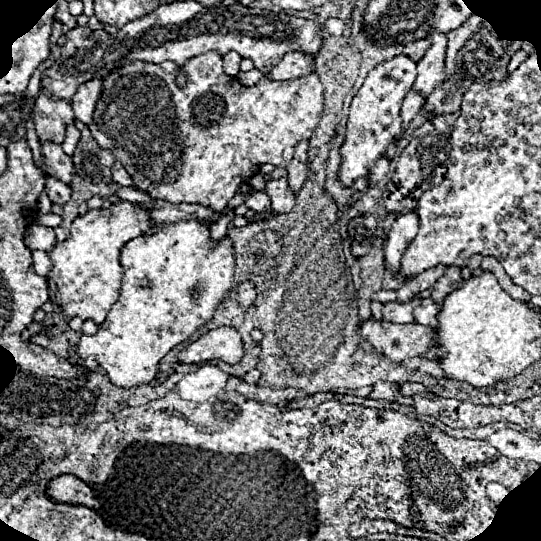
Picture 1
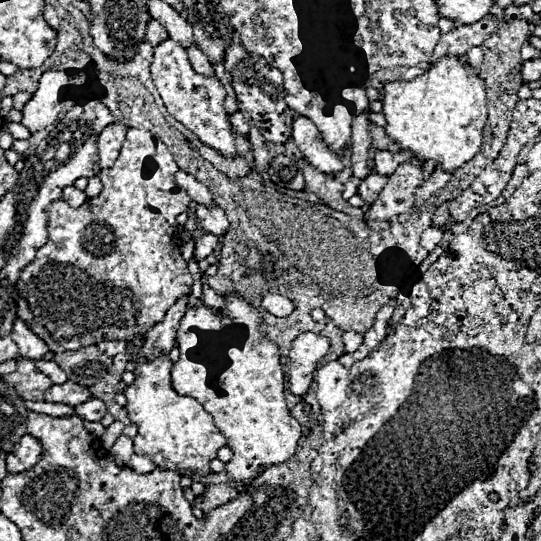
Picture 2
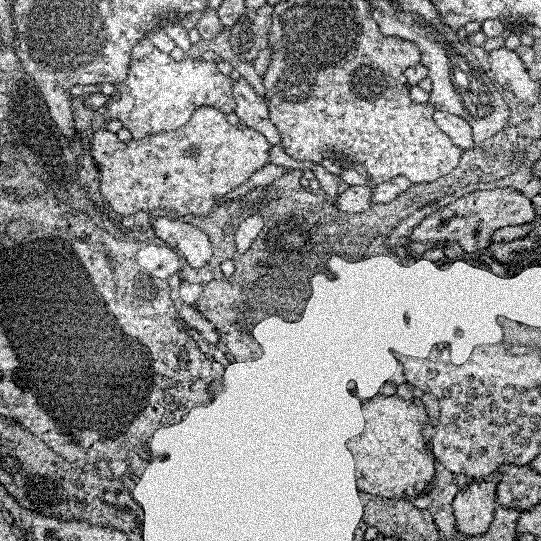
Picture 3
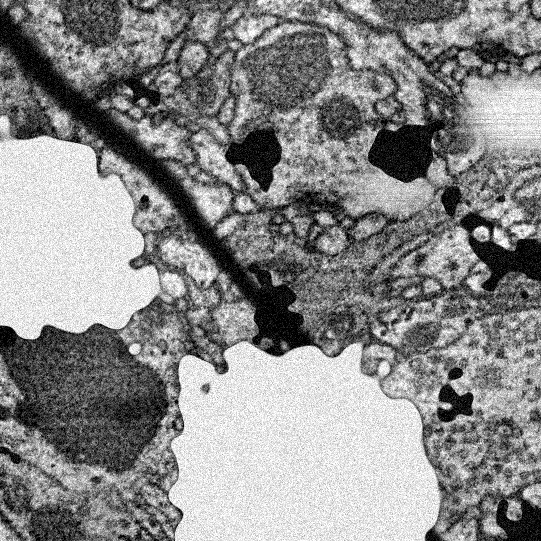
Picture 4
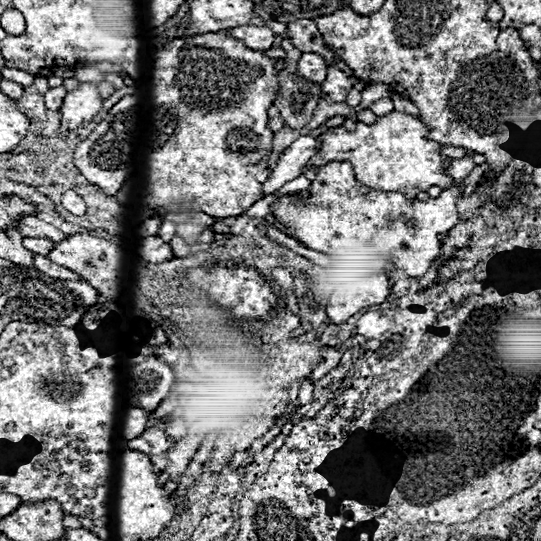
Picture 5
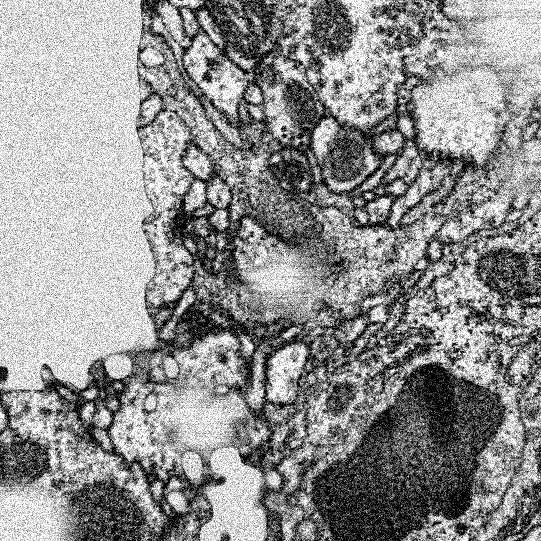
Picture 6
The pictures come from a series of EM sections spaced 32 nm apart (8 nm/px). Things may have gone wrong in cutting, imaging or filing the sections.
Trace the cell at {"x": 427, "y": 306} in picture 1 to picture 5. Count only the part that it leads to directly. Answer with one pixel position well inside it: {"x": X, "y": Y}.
{"x": 176, "y": 428}

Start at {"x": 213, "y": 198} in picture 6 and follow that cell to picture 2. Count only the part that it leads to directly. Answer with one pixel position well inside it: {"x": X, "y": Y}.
{"x": 213, "y": 219}

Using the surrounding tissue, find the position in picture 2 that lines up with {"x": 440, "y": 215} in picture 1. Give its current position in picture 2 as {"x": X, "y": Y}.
{"x": 311, "y": 97}

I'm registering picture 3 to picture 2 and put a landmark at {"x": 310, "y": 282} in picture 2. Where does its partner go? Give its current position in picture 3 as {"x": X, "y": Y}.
{"x": 259, "y": 271}

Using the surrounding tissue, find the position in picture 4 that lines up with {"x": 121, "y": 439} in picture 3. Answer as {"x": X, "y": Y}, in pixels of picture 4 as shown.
{"x": 131, "y": 468}

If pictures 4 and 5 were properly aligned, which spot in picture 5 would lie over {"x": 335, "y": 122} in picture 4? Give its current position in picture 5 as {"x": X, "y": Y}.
{"x": 161, "y": 134}

